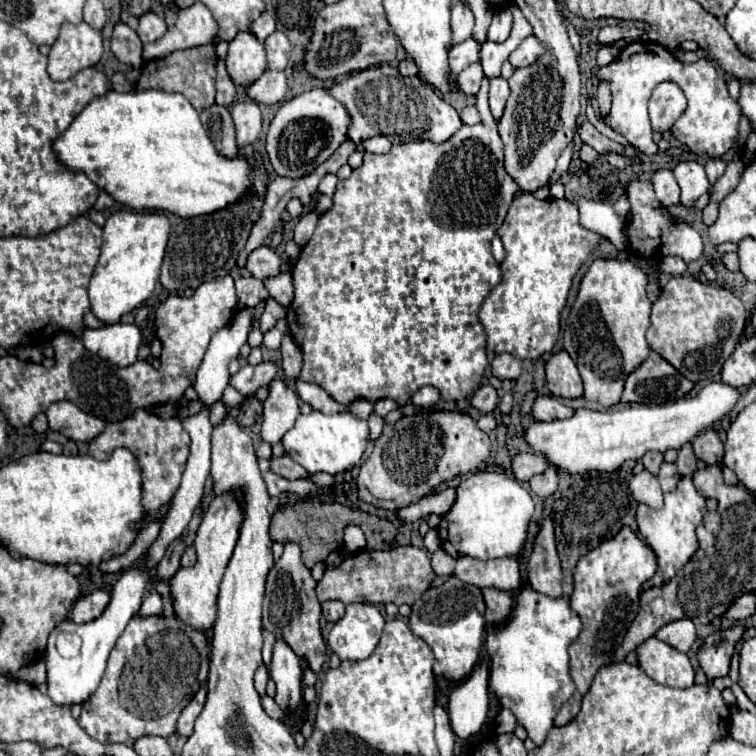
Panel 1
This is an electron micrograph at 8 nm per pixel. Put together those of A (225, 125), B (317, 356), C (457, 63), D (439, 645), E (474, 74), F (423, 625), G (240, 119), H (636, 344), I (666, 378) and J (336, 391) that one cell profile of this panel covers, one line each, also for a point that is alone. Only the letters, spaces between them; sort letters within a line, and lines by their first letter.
A
B J
C
D F
E
G
H
I

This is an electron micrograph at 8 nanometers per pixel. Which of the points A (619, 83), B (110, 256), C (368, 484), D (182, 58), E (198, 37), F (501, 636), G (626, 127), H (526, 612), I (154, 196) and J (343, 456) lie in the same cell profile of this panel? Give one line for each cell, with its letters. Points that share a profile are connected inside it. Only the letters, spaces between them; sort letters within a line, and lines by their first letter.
A G
B
C
D
E
F H
I
J

